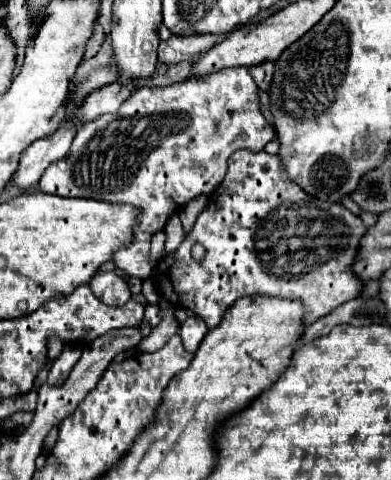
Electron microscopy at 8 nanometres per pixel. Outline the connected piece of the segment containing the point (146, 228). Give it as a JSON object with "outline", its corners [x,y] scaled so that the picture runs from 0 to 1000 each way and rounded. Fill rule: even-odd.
{"outline":[[[629,140],[568,144],[542,156],[476,165],[430,181],[358,181],[297,235],[271,235],[246,252],[210,260],[184,294],[174,323],[113,356],[107,373],[97,377],[97,394],[153,410],[210,410],[348,431],[353,452],[338,510],[302,519],[286,544],[317,569],[353,581],[379,581],[399,556],[384,544],[389,490],[414,481],[435,448],[460,440],[481,419],[506,406],[537,406],[542,394],[563,385],[583,348],[583,327],[598,315],[670,315],[675,302],[701,290],[696,260],[665,235],[655,190],[660,181]]]}

